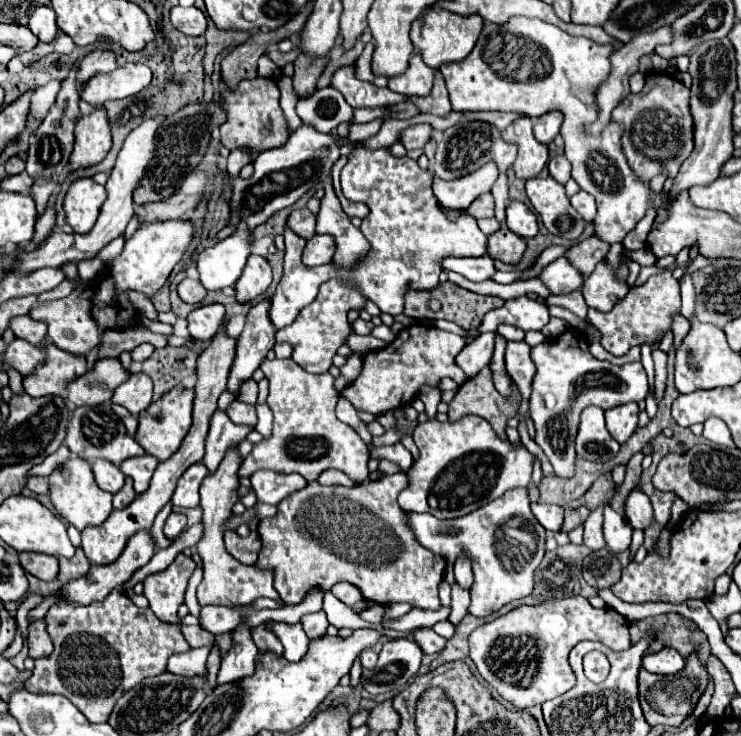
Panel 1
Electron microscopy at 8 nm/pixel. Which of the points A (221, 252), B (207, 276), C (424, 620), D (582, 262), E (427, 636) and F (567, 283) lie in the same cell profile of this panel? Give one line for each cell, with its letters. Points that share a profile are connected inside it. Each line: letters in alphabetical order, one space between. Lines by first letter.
A B
C
D
E
F

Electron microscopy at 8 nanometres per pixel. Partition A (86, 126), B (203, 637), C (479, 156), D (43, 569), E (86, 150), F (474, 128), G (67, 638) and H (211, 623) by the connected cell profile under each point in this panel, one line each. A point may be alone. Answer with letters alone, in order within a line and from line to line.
A E
B
C F
D
G
H

